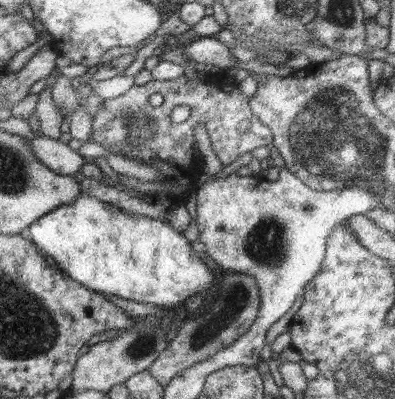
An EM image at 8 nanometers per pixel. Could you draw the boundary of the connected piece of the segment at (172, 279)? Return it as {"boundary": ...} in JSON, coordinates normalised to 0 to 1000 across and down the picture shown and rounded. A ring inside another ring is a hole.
{"boundary":[[[215,474],[187,506],[132,524],[76,564],[66,581],[101,627],[142,654],[152,677],[213,719],[357,762],[387,762],[420,782],[446,772],[446,762],[461,762],[471,747],[527,729],[549,702],[549,687],[532,687],[532,672],[481,622],[481,607],[428,554],[304,526],[304,519],[266,509]]]}

